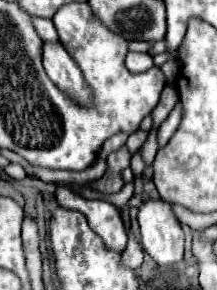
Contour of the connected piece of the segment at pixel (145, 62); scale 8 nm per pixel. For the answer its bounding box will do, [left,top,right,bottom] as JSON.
[126,53,154,73]

